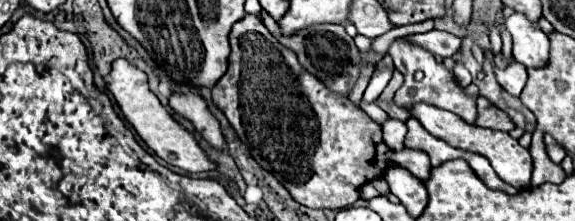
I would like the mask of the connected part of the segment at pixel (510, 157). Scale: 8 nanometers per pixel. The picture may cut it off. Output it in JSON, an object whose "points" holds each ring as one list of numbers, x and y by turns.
{"points":[[379,102,379,106,391,116,391,118,397,118,397,120,407,120,411,116,415,116,427,132,431,132,433,136,445,140,449,146,455,146,455,148,463,148,463,150,469,150,469,152,477,152,481,156,485,156,491,166,495,168,495,172,499,174,501,180,505,180,507,184,515,186,517,190,523,190,523,188,529,188,531,184,531,170,533,170,533,158,529,154,527,148,523,148,515,138,511,138,507,132,499,132,499,130,491,130,491,128,481,128,481,126,475,126,475,124,469,124,465,122,463,118,459,118,457,114,453,112,447,112,447,110,441,110,441,108,435,108,435,106,429,106,429,104,417,104,413,108,401,108,397,106,395,102]]}

